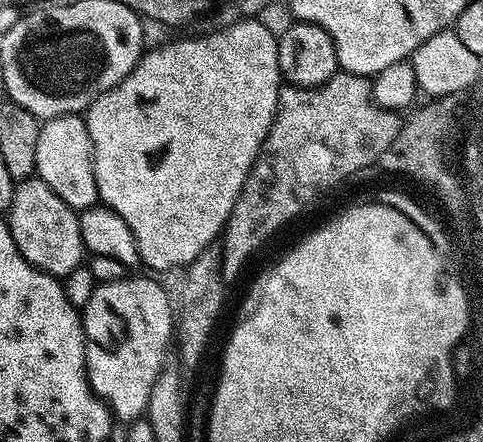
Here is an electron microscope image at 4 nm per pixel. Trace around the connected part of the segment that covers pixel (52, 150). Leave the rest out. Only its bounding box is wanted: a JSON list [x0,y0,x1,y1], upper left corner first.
[35,113,98,211]

